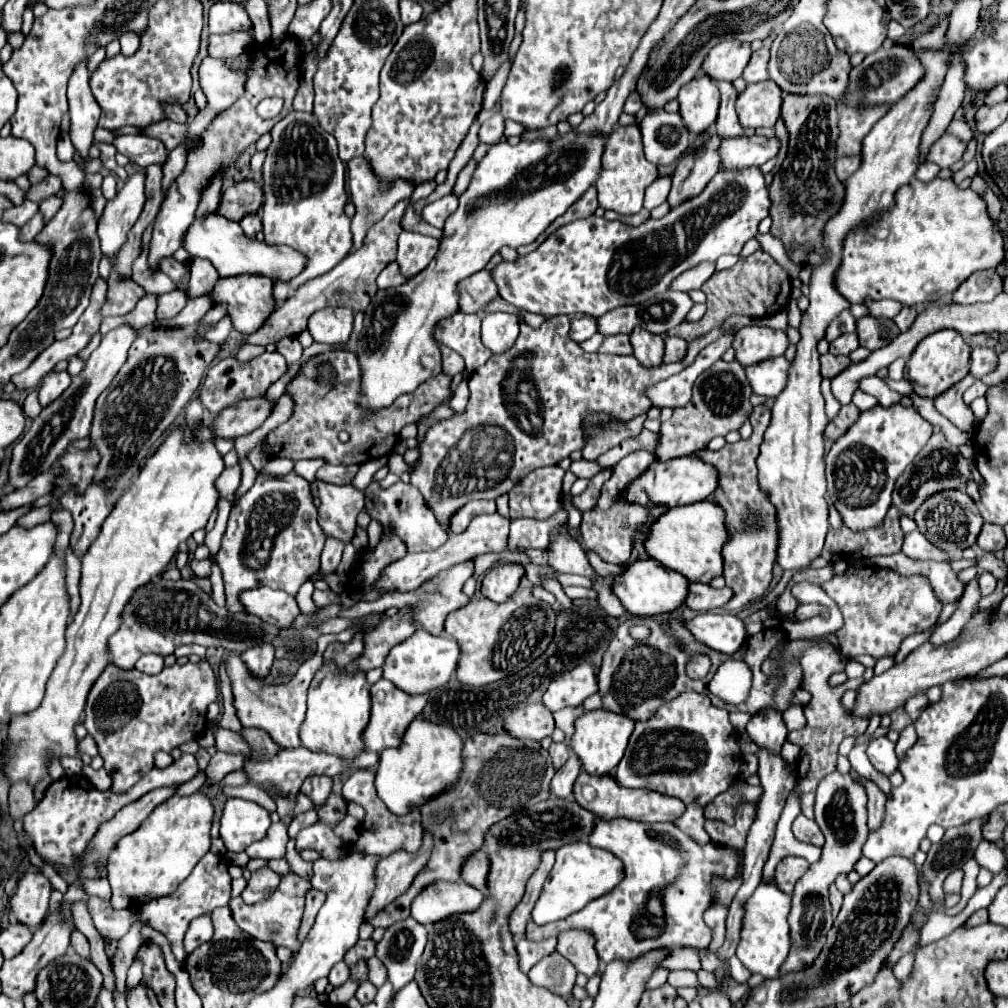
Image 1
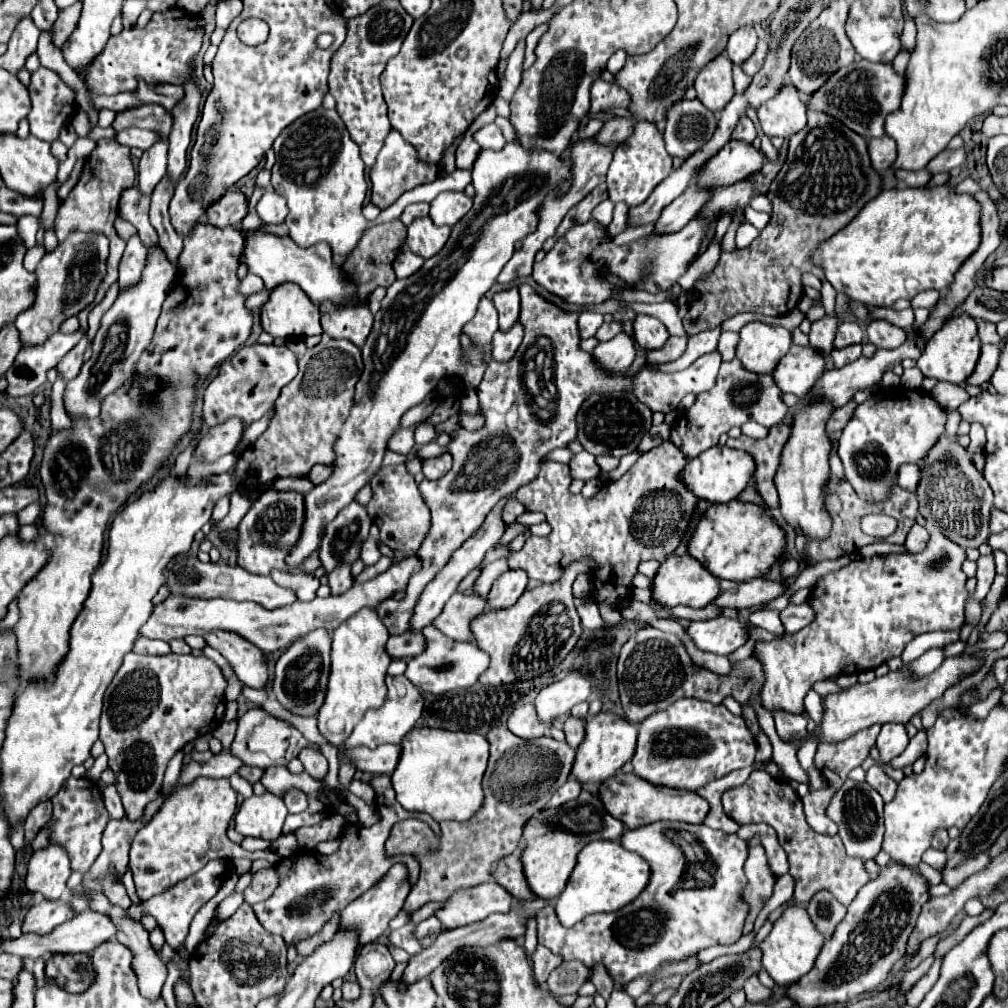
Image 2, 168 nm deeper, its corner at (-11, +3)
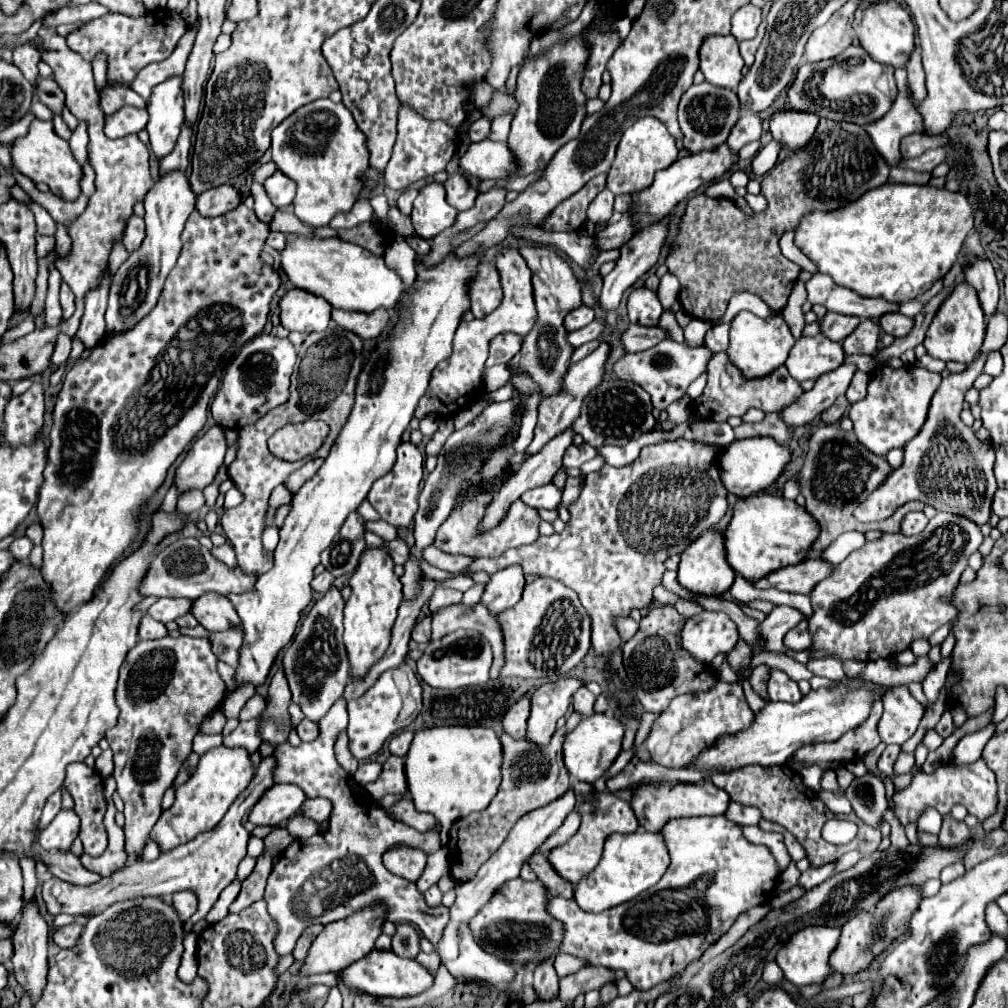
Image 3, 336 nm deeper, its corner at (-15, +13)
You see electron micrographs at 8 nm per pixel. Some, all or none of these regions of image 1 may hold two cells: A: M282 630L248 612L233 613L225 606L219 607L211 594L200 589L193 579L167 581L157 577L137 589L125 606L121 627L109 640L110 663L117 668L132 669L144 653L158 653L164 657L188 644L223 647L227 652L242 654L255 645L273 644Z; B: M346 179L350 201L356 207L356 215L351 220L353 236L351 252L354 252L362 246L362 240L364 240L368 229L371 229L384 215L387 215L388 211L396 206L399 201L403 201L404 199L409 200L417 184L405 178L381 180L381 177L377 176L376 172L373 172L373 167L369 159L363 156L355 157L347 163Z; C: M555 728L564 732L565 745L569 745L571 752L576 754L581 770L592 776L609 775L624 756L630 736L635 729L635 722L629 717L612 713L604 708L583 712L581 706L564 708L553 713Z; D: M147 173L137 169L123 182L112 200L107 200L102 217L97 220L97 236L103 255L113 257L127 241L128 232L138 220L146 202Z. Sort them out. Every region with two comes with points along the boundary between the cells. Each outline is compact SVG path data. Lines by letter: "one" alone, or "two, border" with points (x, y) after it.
A: one
B: one
C: two, border (583, 713), (574, 721), (574, 730), (569, 738), (569, 744)
D: one

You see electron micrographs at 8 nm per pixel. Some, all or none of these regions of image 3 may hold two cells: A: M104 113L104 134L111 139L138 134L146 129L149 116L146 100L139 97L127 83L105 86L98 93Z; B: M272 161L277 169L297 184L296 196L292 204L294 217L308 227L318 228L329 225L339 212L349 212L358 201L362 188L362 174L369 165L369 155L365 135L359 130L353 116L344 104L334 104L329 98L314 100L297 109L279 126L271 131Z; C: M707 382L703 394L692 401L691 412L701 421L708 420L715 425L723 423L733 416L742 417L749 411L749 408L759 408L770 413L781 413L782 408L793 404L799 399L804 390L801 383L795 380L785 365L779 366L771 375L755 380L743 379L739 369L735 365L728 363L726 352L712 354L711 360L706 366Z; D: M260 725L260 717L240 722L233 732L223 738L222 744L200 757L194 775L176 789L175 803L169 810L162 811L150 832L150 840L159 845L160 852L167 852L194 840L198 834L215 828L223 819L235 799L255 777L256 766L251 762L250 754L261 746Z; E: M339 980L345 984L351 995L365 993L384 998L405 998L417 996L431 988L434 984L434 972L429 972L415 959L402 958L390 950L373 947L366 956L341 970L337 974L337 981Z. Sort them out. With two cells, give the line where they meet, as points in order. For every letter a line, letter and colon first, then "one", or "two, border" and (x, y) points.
A: two, border (145, 108), (124, 104), (117, 110), (104, 115)
B: one
C: one
D: two, border (222, 744), (241, 744), (250, 753)
E: one

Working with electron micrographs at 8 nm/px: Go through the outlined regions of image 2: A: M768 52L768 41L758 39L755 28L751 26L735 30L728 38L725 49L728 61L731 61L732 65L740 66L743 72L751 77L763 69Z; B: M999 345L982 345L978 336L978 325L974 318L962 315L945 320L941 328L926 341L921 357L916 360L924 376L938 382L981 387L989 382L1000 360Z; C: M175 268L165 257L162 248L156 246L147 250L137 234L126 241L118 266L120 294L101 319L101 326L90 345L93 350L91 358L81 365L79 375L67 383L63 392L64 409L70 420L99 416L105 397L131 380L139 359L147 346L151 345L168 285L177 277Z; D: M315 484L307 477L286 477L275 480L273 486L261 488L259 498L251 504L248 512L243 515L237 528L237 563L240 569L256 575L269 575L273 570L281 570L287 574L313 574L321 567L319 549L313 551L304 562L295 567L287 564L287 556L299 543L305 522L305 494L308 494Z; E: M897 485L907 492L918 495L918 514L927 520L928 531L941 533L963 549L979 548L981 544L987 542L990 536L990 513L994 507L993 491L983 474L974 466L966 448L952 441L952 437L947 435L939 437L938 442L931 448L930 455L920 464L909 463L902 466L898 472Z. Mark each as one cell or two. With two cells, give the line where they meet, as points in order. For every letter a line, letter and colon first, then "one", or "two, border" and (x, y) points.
A: two, border (758, 39), (754, 51), (740, 66)
B: two, border (982, 345), (976, 365), (966, 378), (965, 383)
C: two, border (148, 250), (138, 284), (132, 285), (120, 293)
D: two, border (272, 487), (296, 489), (304, 494)
E: two, border (919, 464), (921, 479), (916, 492)

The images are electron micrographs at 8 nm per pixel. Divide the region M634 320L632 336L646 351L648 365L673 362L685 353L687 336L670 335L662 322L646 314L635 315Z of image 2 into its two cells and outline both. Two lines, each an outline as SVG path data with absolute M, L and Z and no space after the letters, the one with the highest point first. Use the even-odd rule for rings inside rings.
M646 314L635 315L634 320L632 336L643 350L660 350L666 346L670 334L662 322Z
M670 335L669 339L667 339L666 346L663 346L663 349L646 351L646 362L648 365L650 363L660 364L673 362L682 357L685 353L687 343L687 336Z

